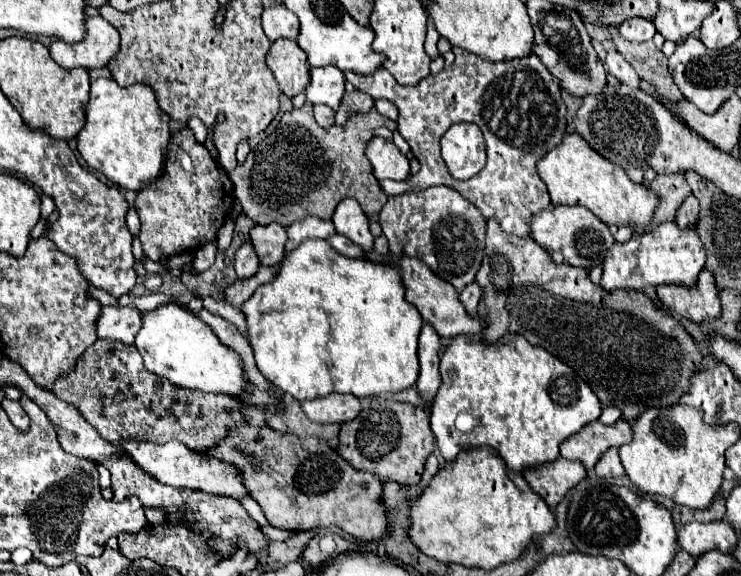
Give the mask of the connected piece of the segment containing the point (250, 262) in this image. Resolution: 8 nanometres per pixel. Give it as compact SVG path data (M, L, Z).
M248 241L236 251L236 259L234 259L234 269L238 279L248 279L258 271L258 257L256 253L252 253L252 245L248 245Z

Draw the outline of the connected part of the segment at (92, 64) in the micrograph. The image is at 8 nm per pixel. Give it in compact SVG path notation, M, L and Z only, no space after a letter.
M102 17L88 19L88 37L84 37L80 45L60 45L60 41L52 41L50 45L52 59L64 69L104 69L118 51L120 35L116 27Z

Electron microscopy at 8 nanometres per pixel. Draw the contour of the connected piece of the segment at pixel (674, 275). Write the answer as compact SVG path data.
M666 221L656 229L646 229L636 233L626 243L614 243L608 249L602 263L602 279L600 285L608 291L612 289L634 289L640 291L648 285L676 283L692 287L696 283L698 273L704 269L706 253L704 245L696 233L696 229L680 229L674 221Z

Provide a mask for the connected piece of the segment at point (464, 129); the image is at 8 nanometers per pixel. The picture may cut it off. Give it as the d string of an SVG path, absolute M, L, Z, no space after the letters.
M473 123L454 124L441 138L441 157L454 179L474 177L486 164L486 146L478 128Z

